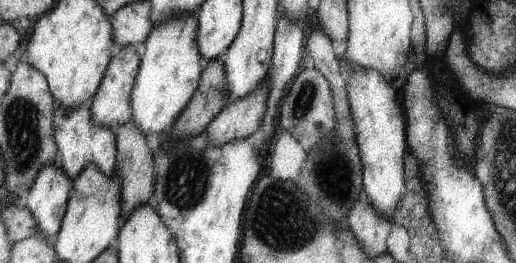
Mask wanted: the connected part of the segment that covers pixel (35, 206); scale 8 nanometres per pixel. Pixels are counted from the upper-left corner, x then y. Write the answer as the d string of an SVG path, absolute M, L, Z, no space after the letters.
M46 164L41 167L26 197L25 207L31 211L39 227L39 235L50 243L59 232L72 186L73 180L61 165Z

